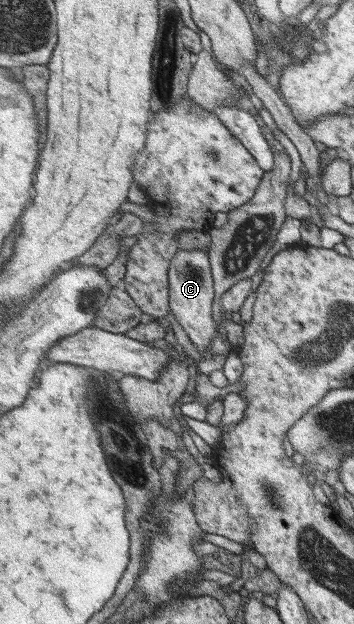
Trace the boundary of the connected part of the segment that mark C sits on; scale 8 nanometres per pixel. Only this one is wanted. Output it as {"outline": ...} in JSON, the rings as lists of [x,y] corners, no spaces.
{"outline":[[[178,250],[170,260],[170,313],[173,313],[178,325],[182,327],[196,351],[205,360],[210,357],[206,347],[218,330],[218,325],[212,318],[213,281],[210,275],[210,261],[206,252]]]}

